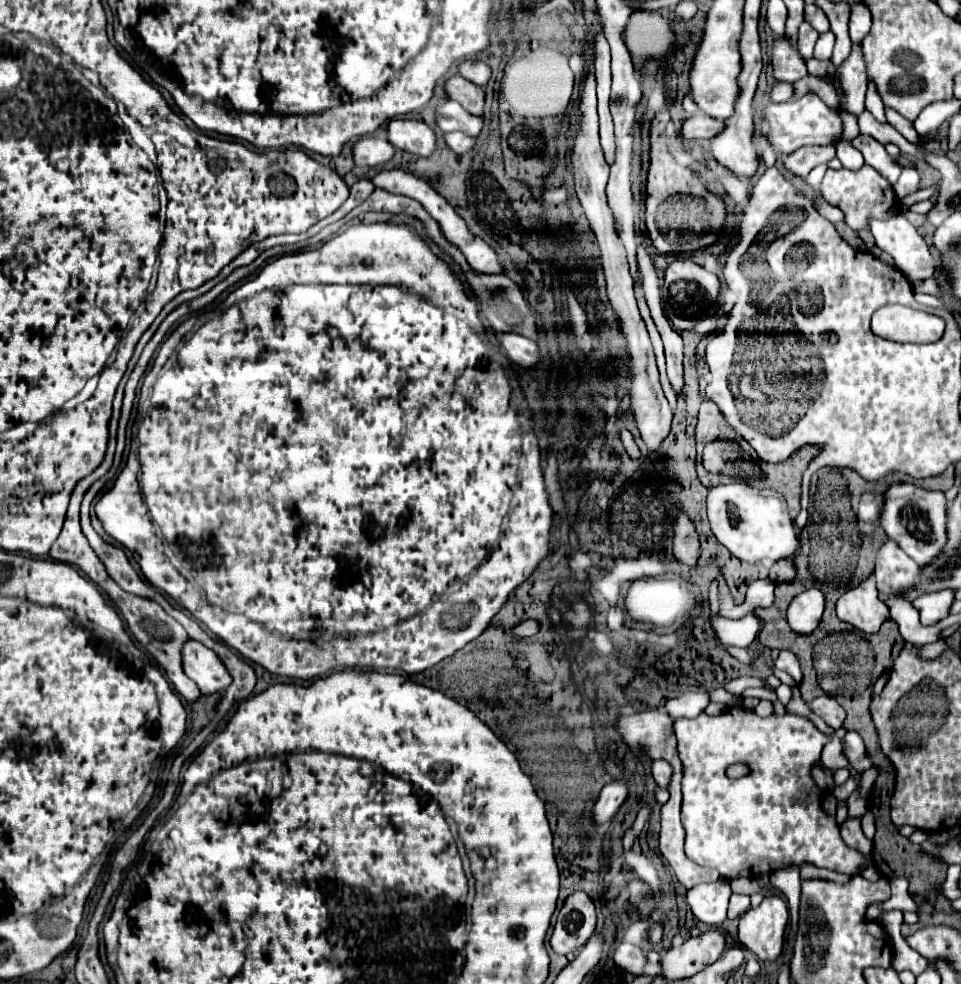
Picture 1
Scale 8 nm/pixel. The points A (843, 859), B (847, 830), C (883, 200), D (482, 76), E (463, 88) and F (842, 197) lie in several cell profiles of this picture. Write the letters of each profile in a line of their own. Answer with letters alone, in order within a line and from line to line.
A
B
C F
D
E

